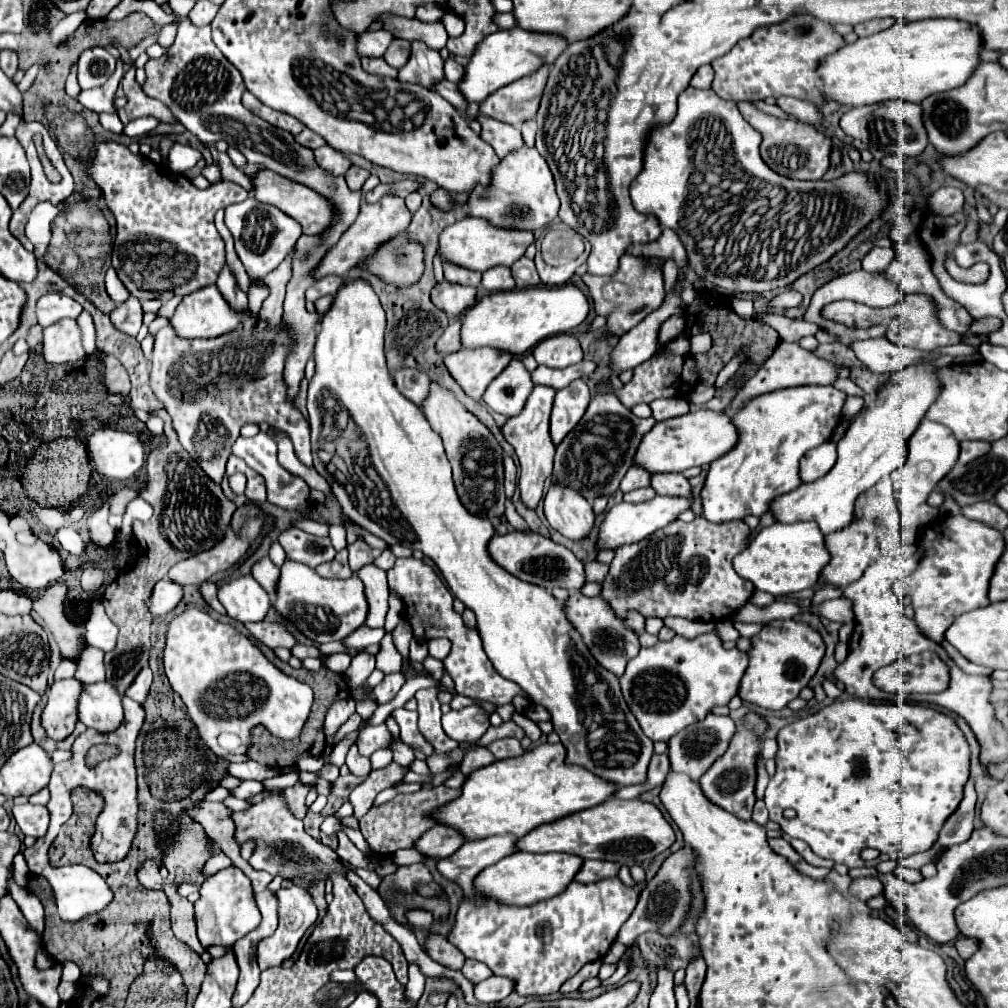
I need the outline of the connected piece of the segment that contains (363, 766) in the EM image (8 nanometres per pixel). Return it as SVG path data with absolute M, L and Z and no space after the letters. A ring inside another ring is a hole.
M352 745L352 747L350 747L350 751L348 751L346 765L348 765L350 773L354 773L354 775L358 775L358 777L366 777L366 775L370 775L370 771L372 771L370 759L368 759L368 757L358 755L358 749L356 749L354 745Z

